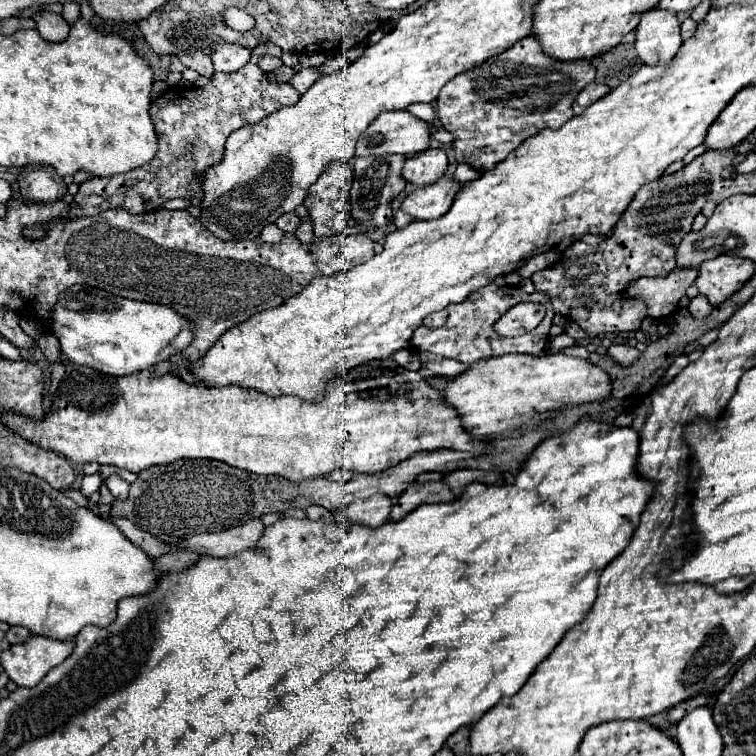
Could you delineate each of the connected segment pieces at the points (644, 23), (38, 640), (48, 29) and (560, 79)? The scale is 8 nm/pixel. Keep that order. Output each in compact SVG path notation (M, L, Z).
M653 8L643 12L643 18L635 30L635 50L639 58L649 64L667 64L673 60L681 46L681 22L677 14Z
M29 636L27 642L15 644L1 654L7 676L23 688L33 688L43 676L59 666L75 648L73 640L51 640L45 636Z
M39 12L33 16L37 24L37 32L47 42L63 42L69 36L69 24L63 20L63 16L53 12Z
M527 36L507 48L499 58L483 62L479 68L473 68L455 80L451 80L437 98L437 118L443 128L455 134L453 152L457 164L469 164L475 170L489 170L503 162L509 152L513 152L523 140L535 136L537 132L551 128L561 128L567 120L573 118L573 100L575 96L595 80L595 64L587 60L579 62L557 62L543 54L539 42L533 36Z

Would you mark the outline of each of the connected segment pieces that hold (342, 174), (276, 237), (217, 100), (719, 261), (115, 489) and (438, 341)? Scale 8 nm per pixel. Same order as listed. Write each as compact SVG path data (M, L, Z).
M333 162L319 176L319 180L313 186L309 186L309 194L303 202L303 206L309 210L309 216L313 222L313 232L317 238L335 236L345 230L347 220L351 216L351 202L349 202L351 182L353 182L353 166L345 164L345 162Z
M275 224L265 226L263 232L261 232L261 240L263 242L269 242L269 244L277 244L277 242L283 240L283 230L279 230Z
M271 42L259 44L251 50L247 66L237 72L215 72L211 76L211 82L203 88L171 86L161 92L159 98L151 104L151 118L159 138L157 156L145 166L135 168L127 174L85 180L71 202L67 220L95 216L99 212L115 208L139 214L151 212L171 198L201 198L203 192L197 176L223 158L227 136L245 124L259 122L261 118L271 114L271 110L291 106L299 100L299 92L289 82L273 82L257 66L259 60L267 54L281 56L281 50Z
M717 256L699 266L701 274L695 280L699 294L703 294L711 306L725 302L735 294L755 272L755 262L739 256Z
M111 474L107 480L105 480L105 484L107 484L107 488L111 490L111 494L115 496L115 498L127 498L127 494L129 494L129 484L123 480L123 478L119 478L117 474Z
M495 282L471 292L467 296L465 302L461 304L451 304L449 306L449 318L447 324L443 328L427 328L427 326L419 326L413 336L411 336L411 346L415 350L423 350L423 352L431 352L431 354L439 354L443 358L453 358L459 360L463 364L475 364L481 362L483 358L493 358L493 356L503 356L503 354L531 354L531 356L541 356L545 346L537 346L537 342L547 340L549 336L549 328L551 328L551 320L553 320L553 310L547 310L547 316L543 318L543 322L529 334L519 336L519 338L501 338L497 336L497 332L493 330L495 322L515 304L519 302L529 302L535 300L535 294L527 294L523 292L523 288L519 286L499 286Z

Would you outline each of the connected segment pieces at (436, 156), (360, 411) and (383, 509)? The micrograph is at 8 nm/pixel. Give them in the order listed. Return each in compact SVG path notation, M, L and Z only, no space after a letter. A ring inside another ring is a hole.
M429 148L419 156L407 158L401 176L417 186L427 186L437 182L447 170L447 154L443 148Z
M67 364L65 368L67 376L61 380L61 392L53 396L47 416L41 420L29 420L21 414L3 410L1 422L21 438L37 442L39 448L53 450L77 464L97 462L101 466L105 464L125 468L129 472L141 472L149 466L171 464L181 458L205 458L219 460L253 474L281 476L297 484L305 478L325 476L339 466L361 474L377 474L423 450L449 448L475 454L487 452L487 440L471 440L471 436L463 430L455 408L443 402L443 394L409 370L357 382L347 376L335 378L329 382L327 394L321 402L301 402L297 396L271 398L255 390L241 390L239 386L195 386L183 382L171 372L157 376L153 368L121 378L107 376L79 364Z
M375 494L371 498L367 498L367 500L355 500L345 510L345 516L353 524L379 528L379 526L383 526L385 522L391 520L389 512L391 512L391 498L387 498L385 494Z

